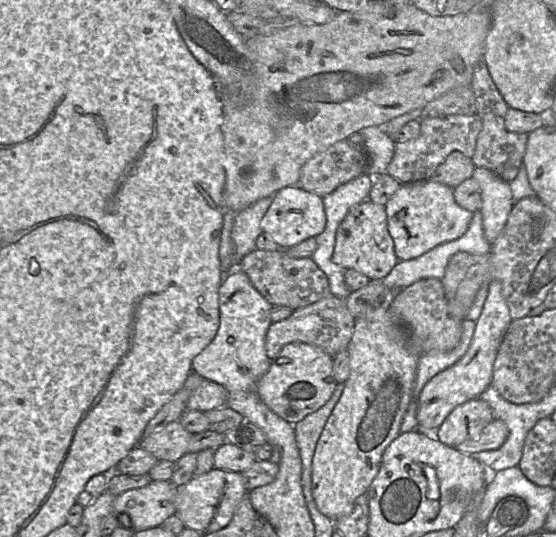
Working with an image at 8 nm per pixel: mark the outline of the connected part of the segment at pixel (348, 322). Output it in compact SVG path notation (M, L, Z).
M330 295L306 307L294 310L284 320L272 322L265 339L267 357L270 360L275 359L286 344L294 342L317 346L334 357L339 352L348 349L354 326L355 318L349 312L345 300Z

